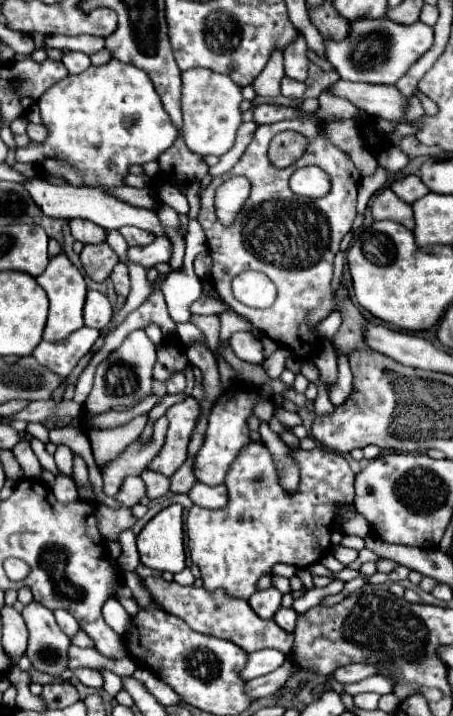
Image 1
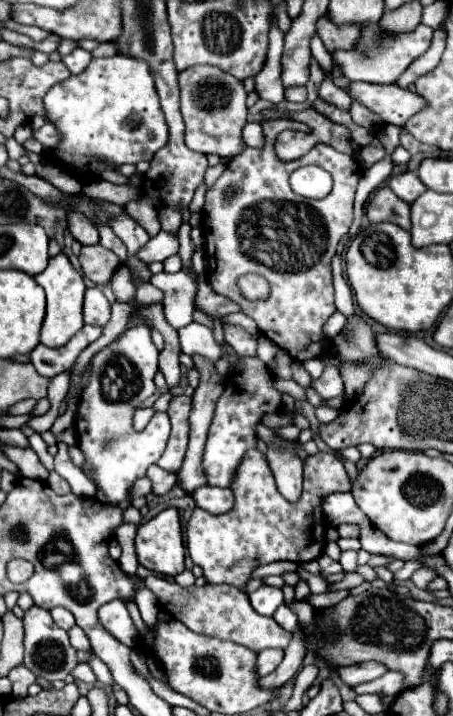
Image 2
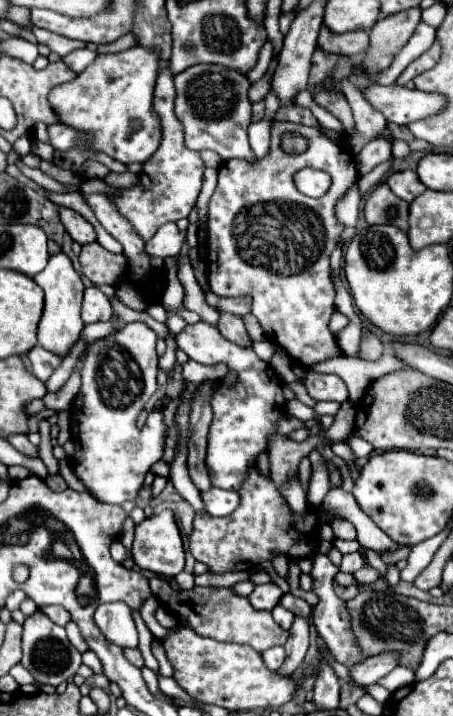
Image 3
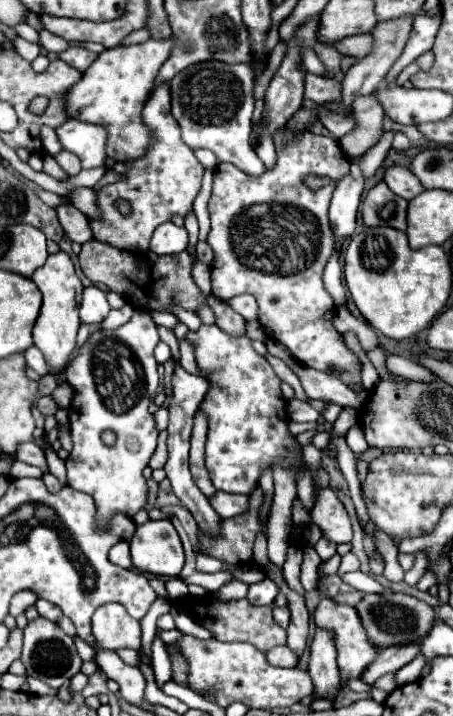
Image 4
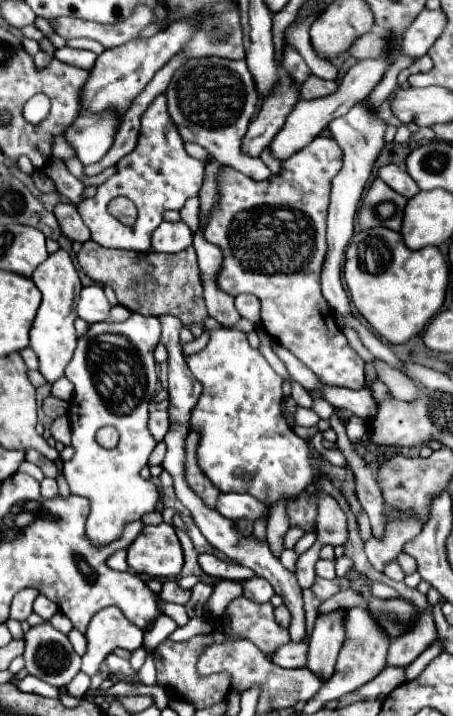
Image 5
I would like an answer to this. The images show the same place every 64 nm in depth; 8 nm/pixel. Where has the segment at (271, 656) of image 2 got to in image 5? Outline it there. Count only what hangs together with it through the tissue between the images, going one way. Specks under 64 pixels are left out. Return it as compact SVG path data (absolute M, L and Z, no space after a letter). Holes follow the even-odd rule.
M308 640L302 642L290 642L280 646L272 654L272 662L280 664L282 668L304 668L308 656Z

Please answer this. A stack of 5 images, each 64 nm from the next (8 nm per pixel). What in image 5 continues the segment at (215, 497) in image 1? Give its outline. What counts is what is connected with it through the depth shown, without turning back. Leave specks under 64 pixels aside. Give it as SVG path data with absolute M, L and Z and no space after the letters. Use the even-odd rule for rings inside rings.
M220 494L216 500L216 510L230 520L256 520L268 512L268 506L264 506L260 500L248 494Z

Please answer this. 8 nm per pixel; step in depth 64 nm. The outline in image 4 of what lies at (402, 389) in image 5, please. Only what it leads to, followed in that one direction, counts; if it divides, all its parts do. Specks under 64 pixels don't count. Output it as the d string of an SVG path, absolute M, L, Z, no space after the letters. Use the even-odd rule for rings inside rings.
M376 346L374 350L370 350L370 352L366 352L366 356L370 358L370 362L376 366L376 370L378 370L378 374L380 374L380 378L386 378L386 376L392 376L390 372L386 372L382 366L384 366L384 360L386 360L386 352L384 352L384 348L382 346Z

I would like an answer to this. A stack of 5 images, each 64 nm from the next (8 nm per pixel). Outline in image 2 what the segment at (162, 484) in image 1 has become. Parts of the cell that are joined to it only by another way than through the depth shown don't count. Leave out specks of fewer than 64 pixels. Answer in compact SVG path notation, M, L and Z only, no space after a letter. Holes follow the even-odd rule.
M156 464L152 468L148 468L146 476L152 480L152 494L162 496L166 492L172 490L172 486L176 484L176 474L172 472L164 472L162 468L158 468Z

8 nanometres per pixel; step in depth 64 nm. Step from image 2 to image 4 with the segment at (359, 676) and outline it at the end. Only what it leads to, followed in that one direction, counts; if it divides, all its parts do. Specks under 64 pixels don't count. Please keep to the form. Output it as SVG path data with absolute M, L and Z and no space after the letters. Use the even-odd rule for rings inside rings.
M408 644L408 646L390 646L386 650L380 650L374 662L364 670L364 682L374 684L380 676L388 672L400 670L404 664L414 660L420 654L420 644Z

